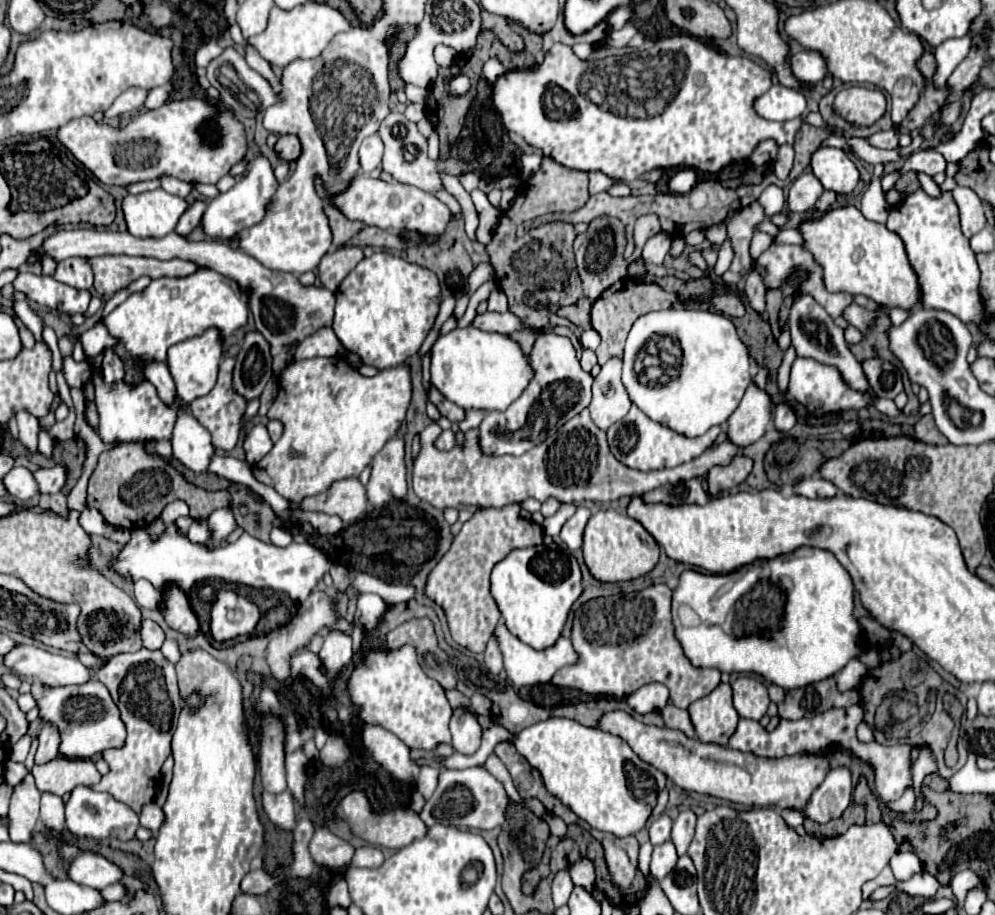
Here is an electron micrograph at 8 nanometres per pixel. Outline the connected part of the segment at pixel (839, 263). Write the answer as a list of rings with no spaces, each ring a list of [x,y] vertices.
[[[854,205],[830,209],[820,217],[802,221],[800,233],[804,249],[812,253],[814,261],[824,271],[828,291],[862,293],[886,309],[902,307],[910,311],[920,307],[918,279],[908,263],[902,239],[882,223],[866,219]]]

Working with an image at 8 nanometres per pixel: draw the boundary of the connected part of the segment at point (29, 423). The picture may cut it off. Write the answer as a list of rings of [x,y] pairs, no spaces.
[[[26,411],[16,413],[18,421],[18,431],[20,431],[20,443],[30,451],[38,451],[38,419]]]

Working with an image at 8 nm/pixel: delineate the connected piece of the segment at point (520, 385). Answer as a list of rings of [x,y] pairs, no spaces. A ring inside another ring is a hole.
[[[464,327],[438,337],[432,347],[432,385],[462,409],[506,411],[522,395],[532,377],[530,357],[510,335]]]

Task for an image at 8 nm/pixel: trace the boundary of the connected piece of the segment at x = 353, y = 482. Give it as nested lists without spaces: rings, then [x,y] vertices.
[[[350,477],[332,483],[326,491],[312,495],[310,499],[302,499],[300,507],[306,511],[338,515],[344,525],[352,525],[366,513],[370,503],[366,499],[366,487],[356,477]]]

